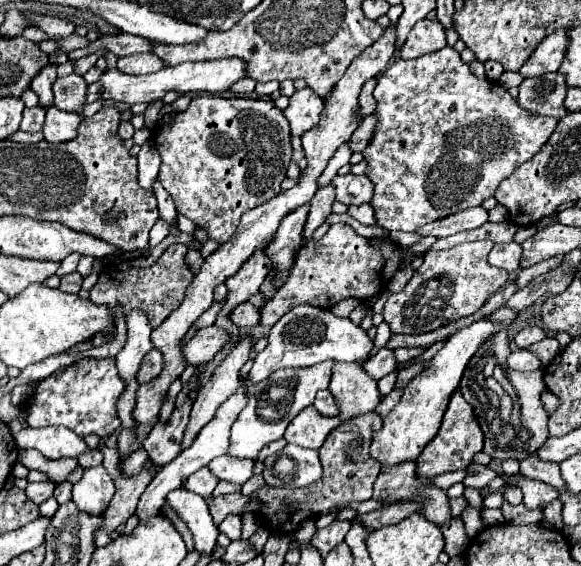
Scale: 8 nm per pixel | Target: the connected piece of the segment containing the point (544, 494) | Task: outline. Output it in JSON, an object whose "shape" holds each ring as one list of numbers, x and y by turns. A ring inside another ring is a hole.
{"shape":[[519,474,515,476,505,476,505,482,517,484,523,490,523,504,529,510,543,510,545,506,549,506,553,500,557,500,557,490,545,482,539,480,531,480,531,478,523,478]]}

